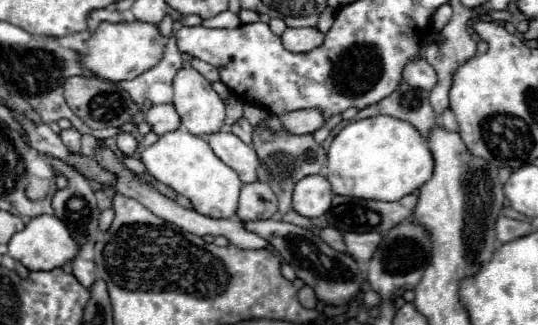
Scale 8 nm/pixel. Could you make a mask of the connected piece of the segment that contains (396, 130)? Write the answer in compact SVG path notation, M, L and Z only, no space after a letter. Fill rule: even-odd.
M379 115L345 125L333 139L327 153L327 179L335 195L351 195L357 199L397 201L417 191L433 175L433 155L427 139L403 119Z

